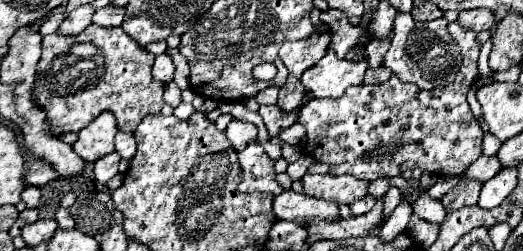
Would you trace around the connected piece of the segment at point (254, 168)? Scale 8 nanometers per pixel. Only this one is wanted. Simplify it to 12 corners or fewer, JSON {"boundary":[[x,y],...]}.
{"boundary":[[258,143],[238,153],[240,193],[284,191],[274,161]]}

